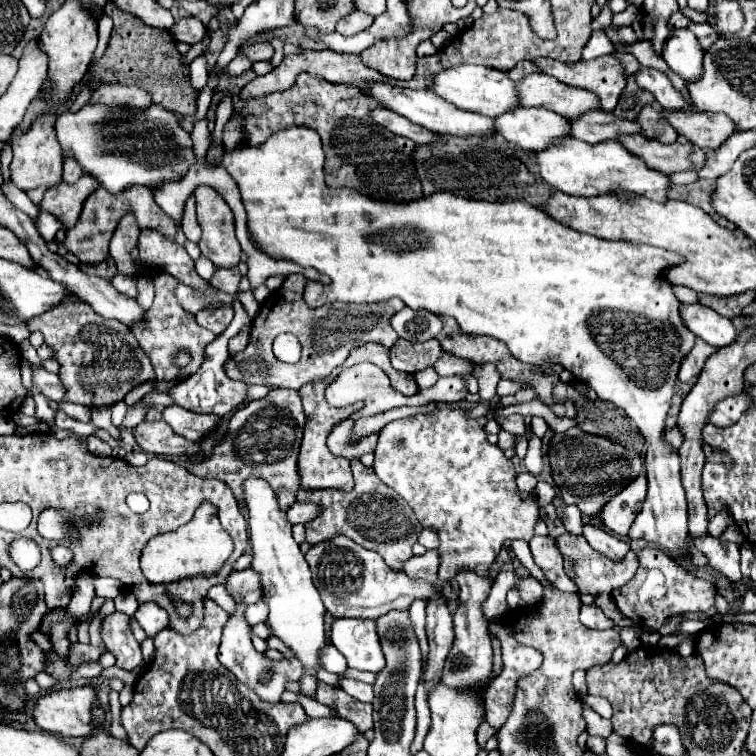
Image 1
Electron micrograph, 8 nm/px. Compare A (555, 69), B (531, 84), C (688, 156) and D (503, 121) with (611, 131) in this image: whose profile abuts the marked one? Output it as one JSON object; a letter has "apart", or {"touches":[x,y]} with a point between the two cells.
{"A":{"touches":[605,111]},"B":{"touches":[583,113]},"C":{"touches":[628,133]},"D":{"touches":[568,127]}}

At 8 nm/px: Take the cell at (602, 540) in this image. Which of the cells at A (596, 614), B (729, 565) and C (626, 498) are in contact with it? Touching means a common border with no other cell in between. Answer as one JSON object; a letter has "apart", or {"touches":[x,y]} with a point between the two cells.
{"A":"apart","B":"apart","C":{"touches":[613,533]}}

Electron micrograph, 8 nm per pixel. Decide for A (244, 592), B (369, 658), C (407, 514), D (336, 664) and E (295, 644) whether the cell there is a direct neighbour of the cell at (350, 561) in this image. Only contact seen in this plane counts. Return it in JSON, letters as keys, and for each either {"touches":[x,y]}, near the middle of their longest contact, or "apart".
{"A":"apart","B":{"touches":[355,617]},"C":{"touches":[362,547]},"D":"apart","E":{"touches":[319,595]}}

